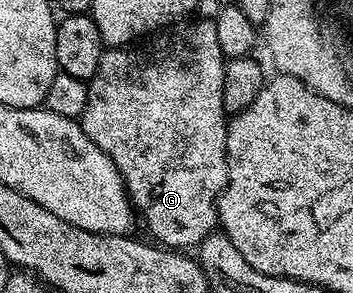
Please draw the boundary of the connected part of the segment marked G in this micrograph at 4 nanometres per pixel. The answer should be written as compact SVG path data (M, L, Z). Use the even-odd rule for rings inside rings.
M214 20L191 21L176 24L142 43L132 44L130 47L111 47L104 52L97 71L91 76L87 90L89 91L89 103L85 107L81 118L81 124L85 135L109 155L109 159L119 168L123 177L123 184L127 186L127 196L131 204L137 210L138 216L147 224L147 229L152 233L154 240L160 246L170 247L176 251L187 251L192 247L198 247L210 233L216 232L219 225L219 196L227 185L227 126L229 114L223 107L223 88L225 87L225 67L227 61L222 53L221 44L217 39L217 27Z

